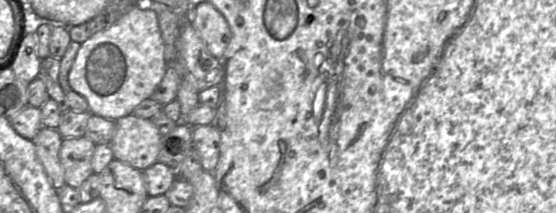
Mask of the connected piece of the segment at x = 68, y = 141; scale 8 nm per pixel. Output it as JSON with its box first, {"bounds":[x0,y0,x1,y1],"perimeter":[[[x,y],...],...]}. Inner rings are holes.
{"bounds":[59,137,95,188],"perimeter":[[[86,137],[64,138],[59,151],[65,183],[79,188],[92,174],[95,144]]]}

